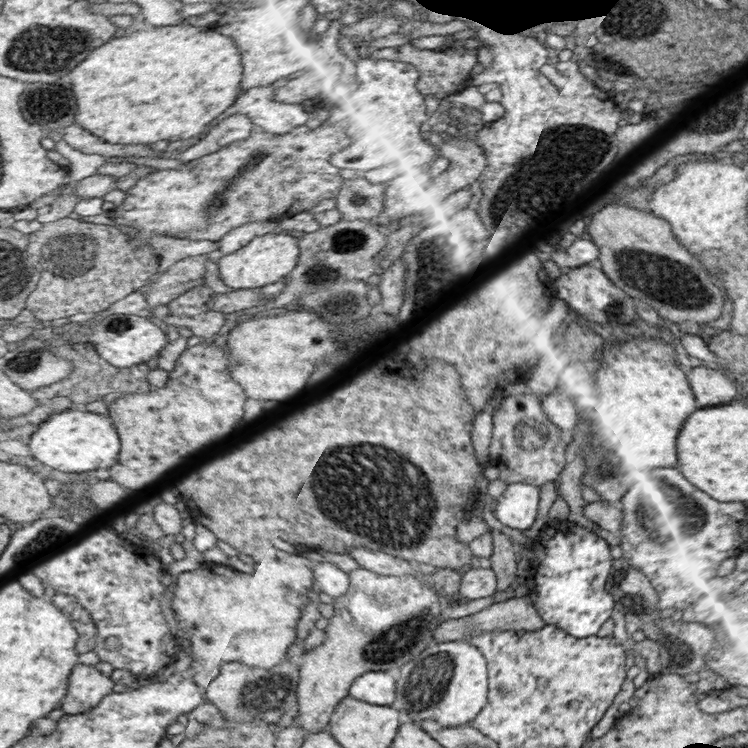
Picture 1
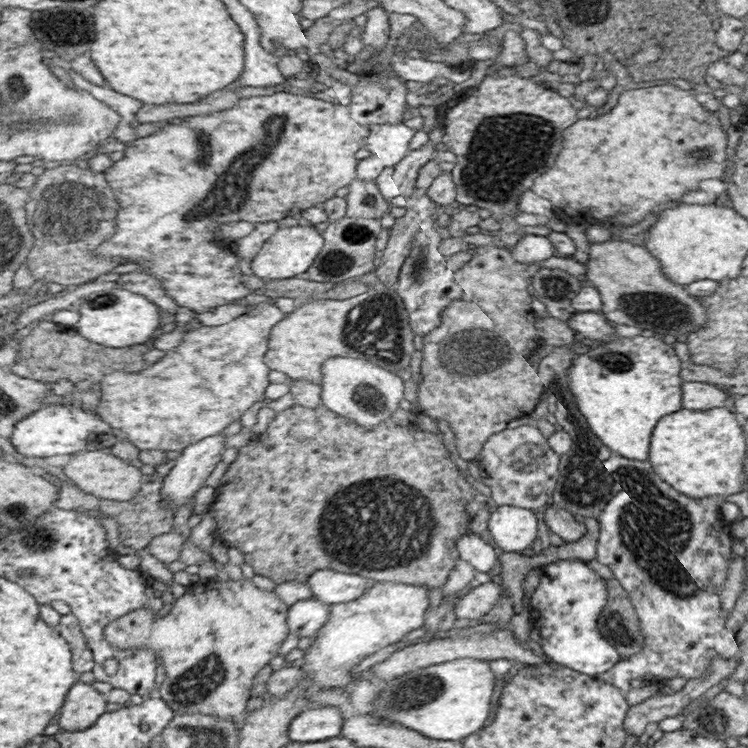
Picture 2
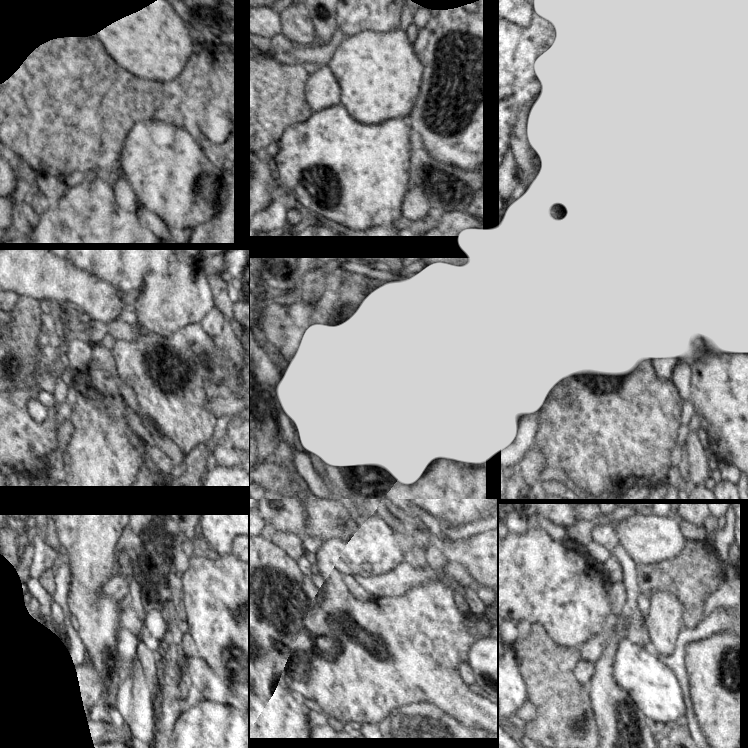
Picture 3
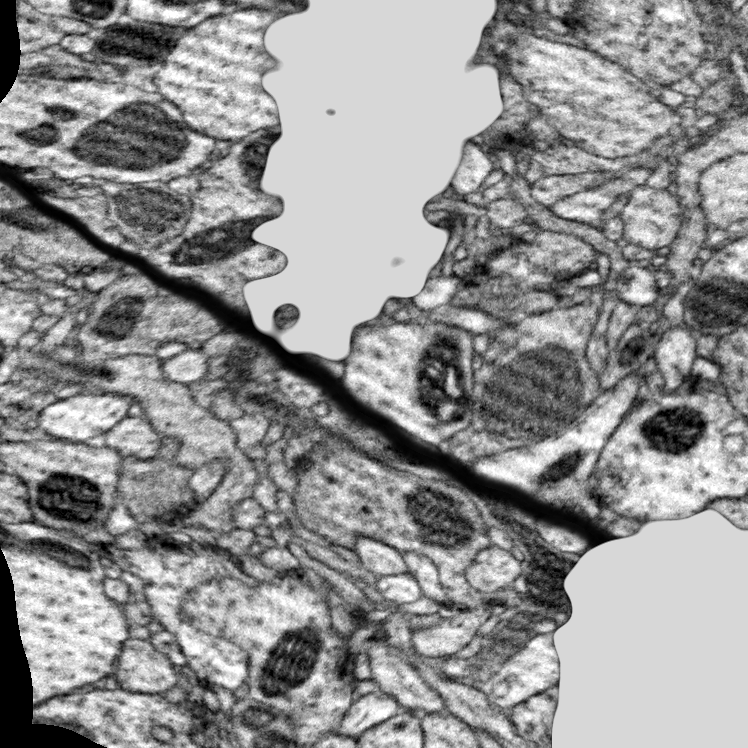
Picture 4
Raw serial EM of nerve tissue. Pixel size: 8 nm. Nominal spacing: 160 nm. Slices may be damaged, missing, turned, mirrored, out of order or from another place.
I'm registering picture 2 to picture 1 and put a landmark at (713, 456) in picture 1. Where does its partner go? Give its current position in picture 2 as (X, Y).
(687, 455)

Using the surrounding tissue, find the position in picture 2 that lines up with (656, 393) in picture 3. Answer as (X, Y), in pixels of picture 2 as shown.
(296, 555)

